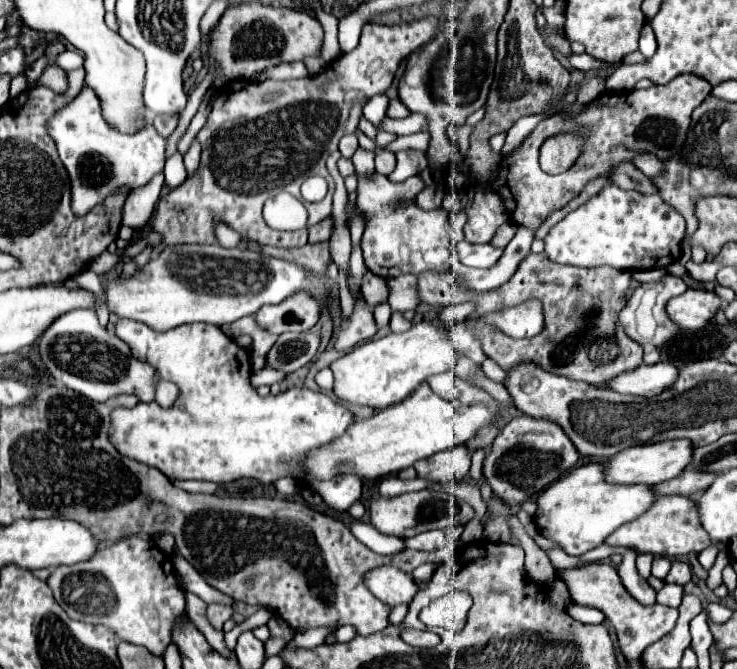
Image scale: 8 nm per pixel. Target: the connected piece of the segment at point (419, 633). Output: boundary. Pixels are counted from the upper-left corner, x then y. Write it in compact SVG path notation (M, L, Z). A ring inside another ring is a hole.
M404 630L401 636L407 644L422 650L434 648L440 642L437 634L426 630Z

